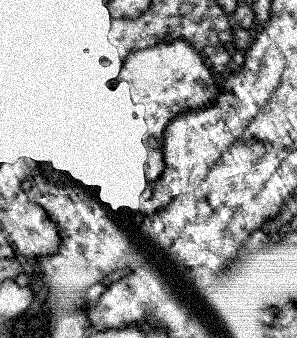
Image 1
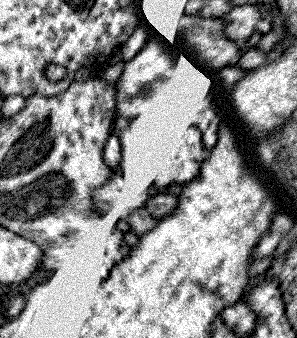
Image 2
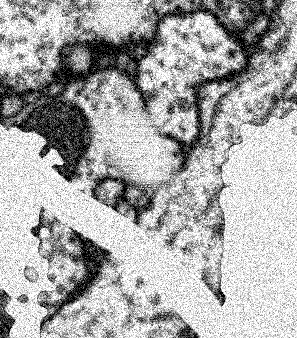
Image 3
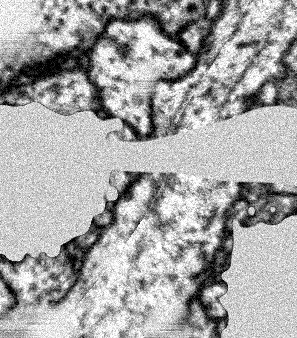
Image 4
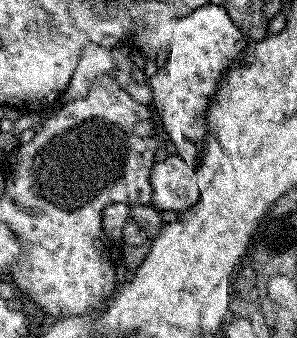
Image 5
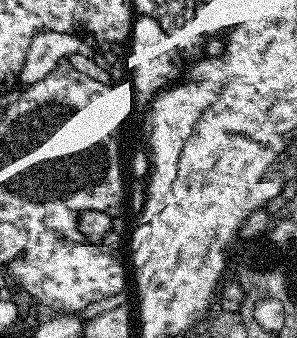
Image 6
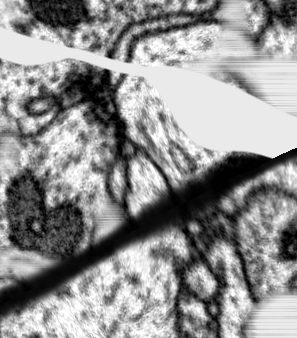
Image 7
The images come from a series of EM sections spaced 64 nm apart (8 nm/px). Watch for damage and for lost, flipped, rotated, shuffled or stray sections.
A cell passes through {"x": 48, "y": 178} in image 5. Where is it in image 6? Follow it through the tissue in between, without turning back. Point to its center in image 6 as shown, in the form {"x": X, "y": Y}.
{"x": 26, "y": 180}

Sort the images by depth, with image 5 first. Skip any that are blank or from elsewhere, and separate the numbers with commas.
5, 6, 1, 3, 4, 2, 7

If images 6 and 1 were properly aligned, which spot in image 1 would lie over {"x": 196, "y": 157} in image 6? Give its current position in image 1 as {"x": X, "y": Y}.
{"x": 210, "y": 172}

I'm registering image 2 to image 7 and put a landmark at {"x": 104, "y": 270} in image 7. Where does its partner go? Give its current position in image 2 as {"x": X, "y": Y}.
{"x": 146, "y": 277}

